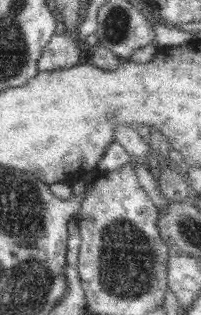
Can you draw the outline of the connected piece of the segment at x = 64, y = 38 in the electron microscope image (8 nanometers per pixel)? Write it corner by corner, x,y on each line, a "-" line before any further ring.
63,30
57,32
41,56
38,65
40,71
69,69
79,63
79,45
77,43
75,35
70,35

